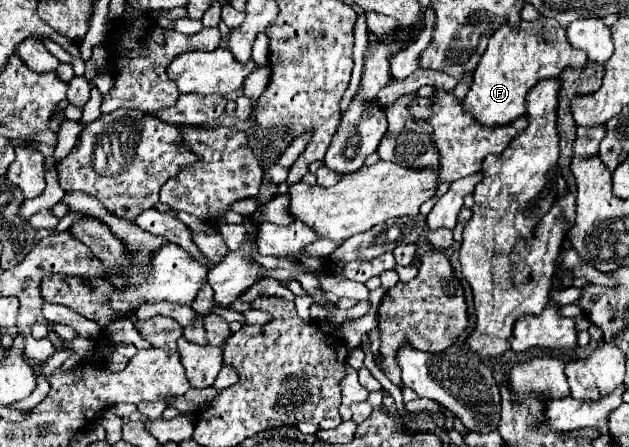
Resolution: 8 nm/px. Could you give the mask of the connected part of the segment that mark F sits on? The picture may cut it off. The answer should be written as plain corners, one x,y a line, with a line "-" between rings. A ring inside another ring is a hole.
540,17
536,21
522,21
516,29
504,23
490,37
488,49
474,71
474,83
464,97
464,109
472,111
482,125
508,125
526,113
526,93
540,79
558,77
568,65
584,67
586,61
586,53
566,41
566,29
554,19

